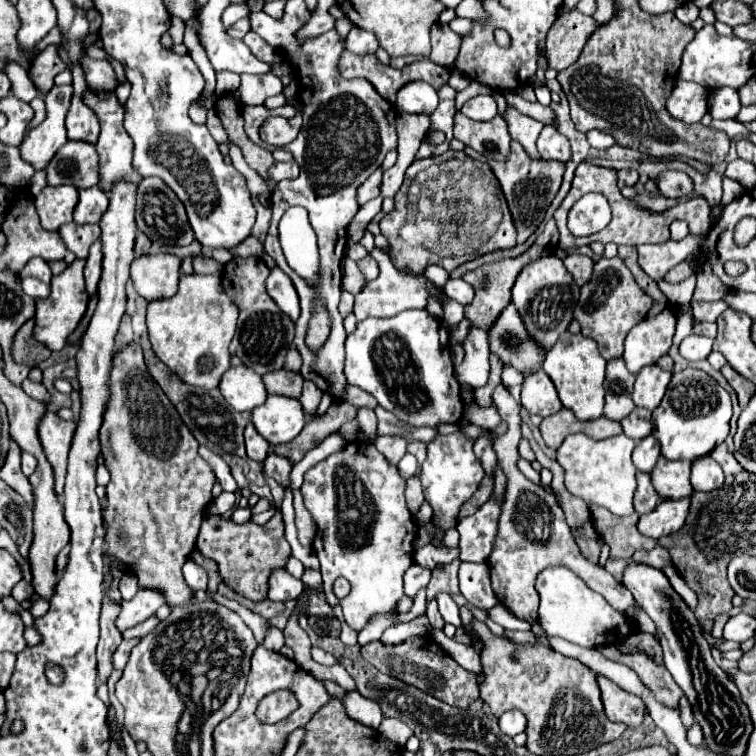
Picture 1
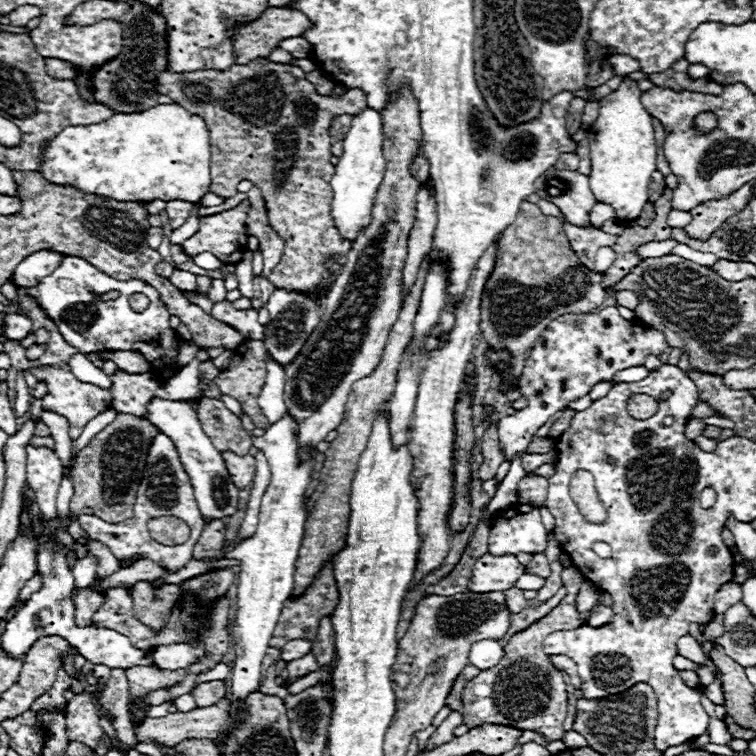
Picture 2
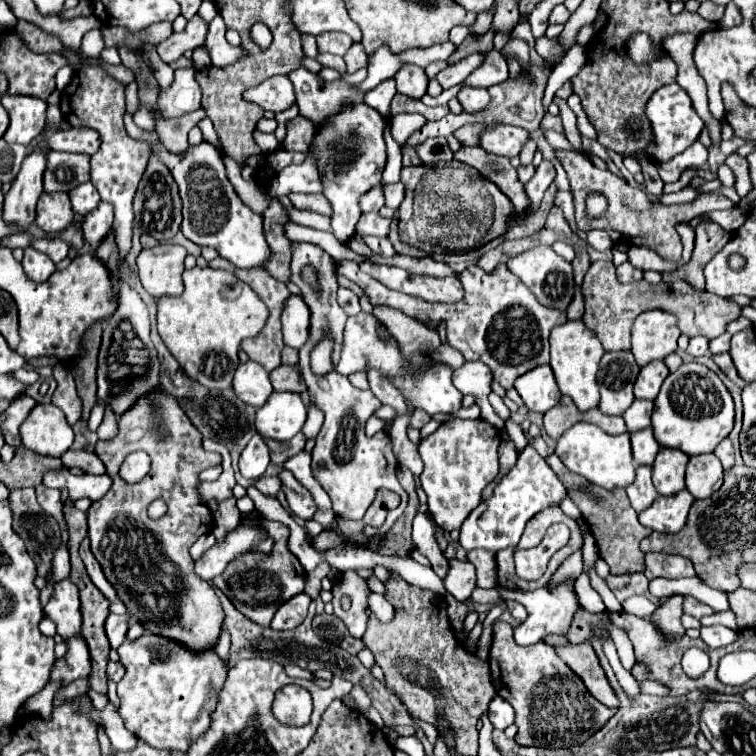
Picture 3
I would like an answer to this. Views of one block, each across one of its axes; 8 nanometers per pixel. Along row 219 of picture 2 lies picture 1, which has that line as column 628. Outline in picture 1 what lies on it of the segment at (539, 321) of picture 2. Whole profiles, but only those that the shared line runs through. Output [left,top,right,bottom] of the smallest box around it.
[590,506,656,558]

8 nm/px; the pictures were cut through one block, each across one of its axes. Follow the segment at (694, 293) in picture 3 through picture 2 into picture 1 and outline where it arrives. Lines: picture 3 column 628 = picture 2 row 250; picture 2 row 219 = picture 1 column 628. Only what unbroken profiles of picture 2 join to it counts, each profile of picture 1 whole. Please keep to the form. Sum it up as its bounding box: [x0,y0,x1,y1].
[574,258,652,360]

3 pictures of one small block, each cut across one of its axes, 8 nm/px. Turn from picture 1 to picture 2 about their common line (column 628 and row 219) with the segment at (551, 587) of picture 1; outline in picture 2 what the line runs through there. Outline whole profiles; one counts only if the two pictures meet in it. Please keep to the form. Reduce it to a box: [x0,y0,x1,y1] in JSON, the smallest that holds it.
[586,78,656,222]

